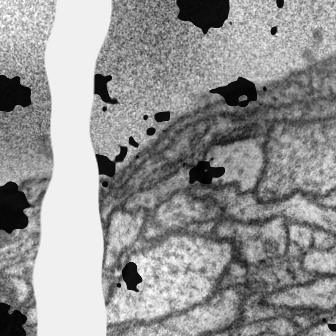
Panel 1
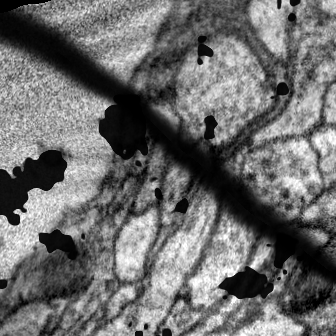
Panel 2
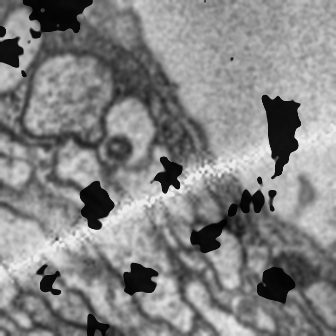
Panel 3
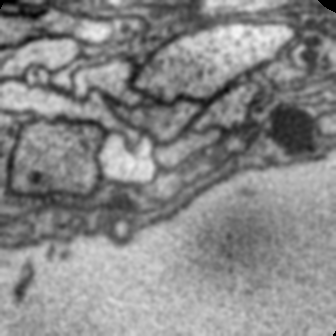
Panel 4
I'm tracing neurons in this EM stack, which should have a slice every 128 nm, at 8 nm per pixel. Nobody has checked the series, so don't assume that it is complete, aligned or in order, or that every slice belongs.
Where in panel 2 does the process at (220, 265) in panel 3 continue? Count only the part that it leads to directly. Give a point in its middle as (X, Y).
(136, 236)

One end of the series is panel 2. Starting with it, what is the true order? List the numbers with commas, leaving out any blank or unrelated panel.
2, 3, 1, 4

